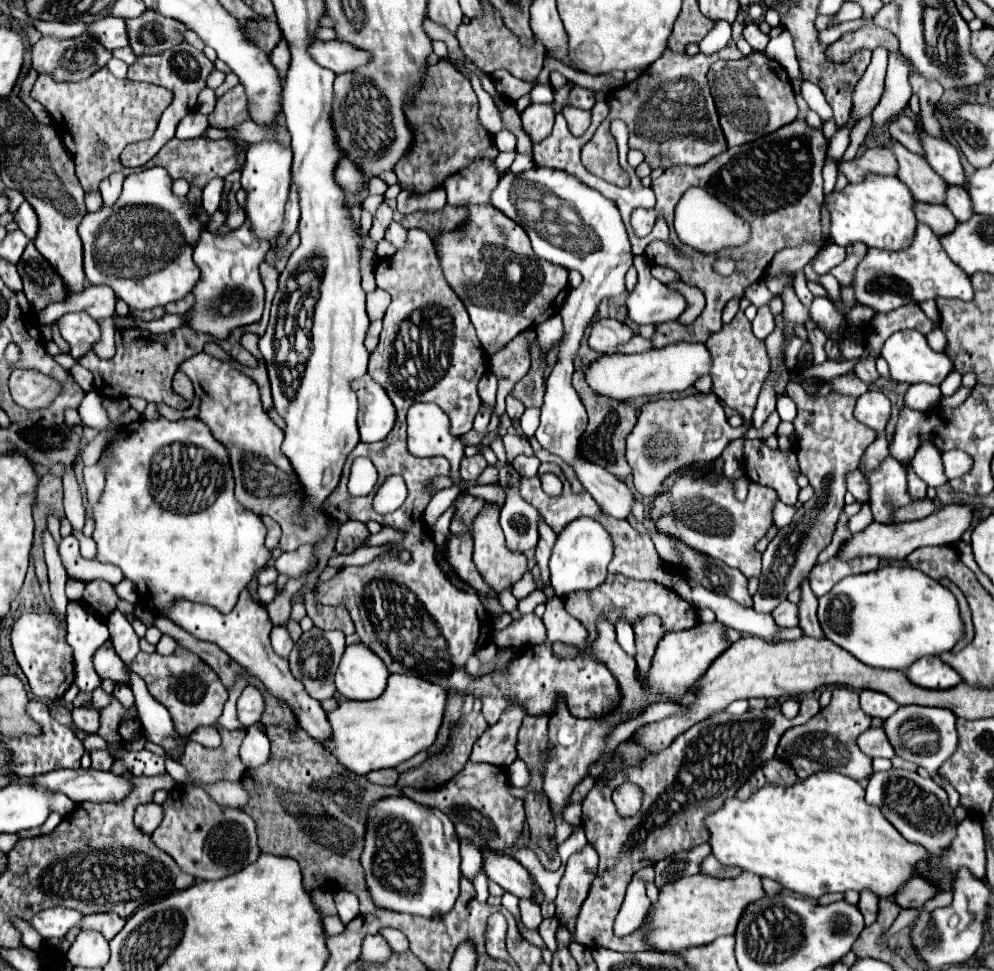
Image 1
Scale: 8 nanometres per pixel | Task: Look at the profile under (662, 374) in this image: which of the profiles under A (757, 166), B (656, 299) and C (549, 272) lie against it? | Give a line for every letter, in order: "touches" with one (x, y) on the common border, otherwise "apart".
A: touches (679, 341)
B: apart
C: apart

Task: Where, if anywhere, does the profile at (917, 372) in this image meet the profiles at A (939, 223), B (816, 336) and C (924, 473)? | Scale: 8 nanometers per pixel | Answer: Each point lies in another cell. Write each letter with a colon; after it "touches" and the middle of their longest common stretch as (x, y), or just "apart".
A: apart
B: apart
C: apart

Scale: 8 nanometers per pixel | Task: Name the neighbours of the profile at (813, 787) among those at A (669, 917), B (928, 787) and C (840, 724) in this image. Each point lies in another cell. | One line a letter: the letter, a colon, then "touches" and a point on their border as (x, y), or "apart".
A: touches (751, 873)
B: touches (893, 824)
C: touches (831, 771)

